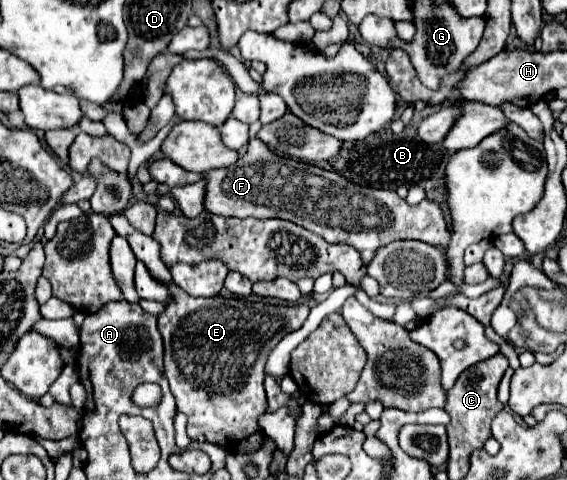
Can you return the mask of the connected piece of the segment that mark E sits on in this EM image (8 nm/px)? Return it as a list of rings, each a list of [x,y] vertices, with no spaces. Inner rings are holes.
[[[113,214],[109,220],[113,230],[127,238],[135,258],[147,266],[149,274],[171,290],[165,310],[157,320],[165,342],[165,376],[177,400],[177,410],[187,414],[187,434],[193,440],[203,434],[207,442],[219,444],[227,452],[255,450],[261,442],[257,418],[267,406],[263,390],[267,356],[281,338],[303,326],[311,306],[281,306],[223,296],[189,296],[171,280],[167,266],[159,258],[159,242],[137,232],[123,214]],[[207,388],[219,388],[219,392]]]

